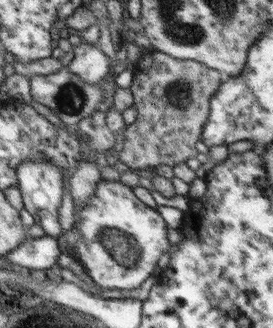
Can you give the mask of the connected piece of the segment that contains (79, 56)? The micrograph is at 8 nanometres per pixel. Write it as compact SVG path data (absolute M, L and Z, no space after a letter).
M99 40L93 43L77 41L73 58L68 65L71 73L76 73L89 84L101 84L106 81L113 59L109 59L99 47Z

